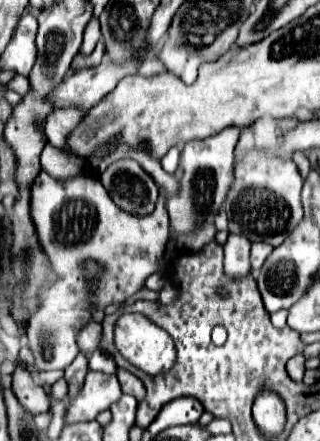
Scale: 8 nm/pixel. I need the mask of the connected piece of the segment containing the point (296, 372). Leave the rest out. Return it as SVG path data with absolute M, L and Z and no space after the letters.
M304 355L292 357L292 359L288 361L288 365L286 365L286 371L288 371L290 379L302 381L302 377L304 377Z

